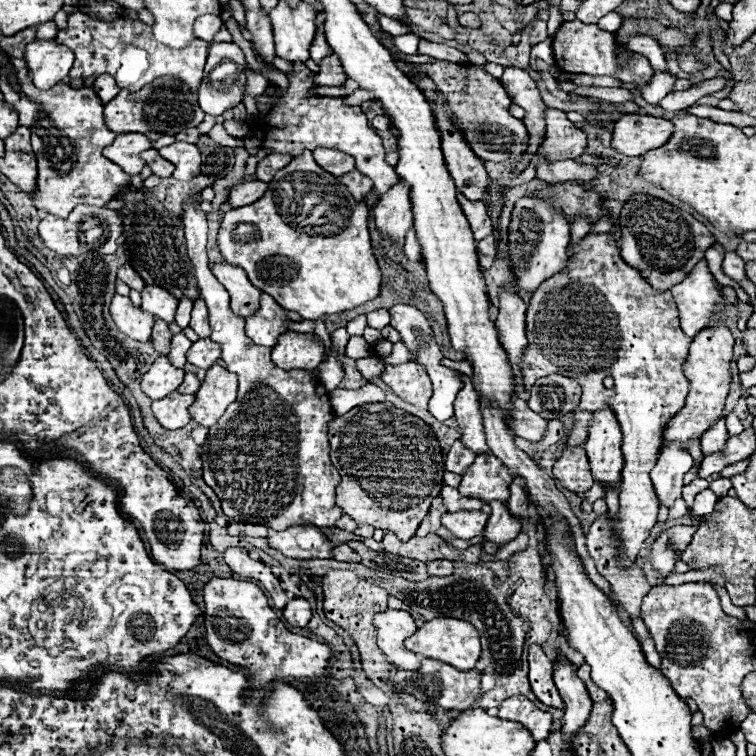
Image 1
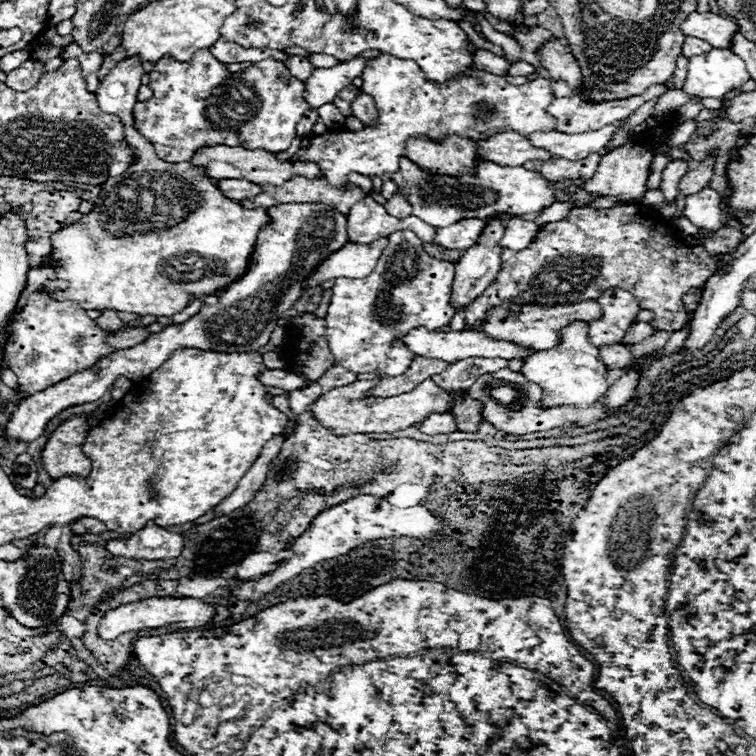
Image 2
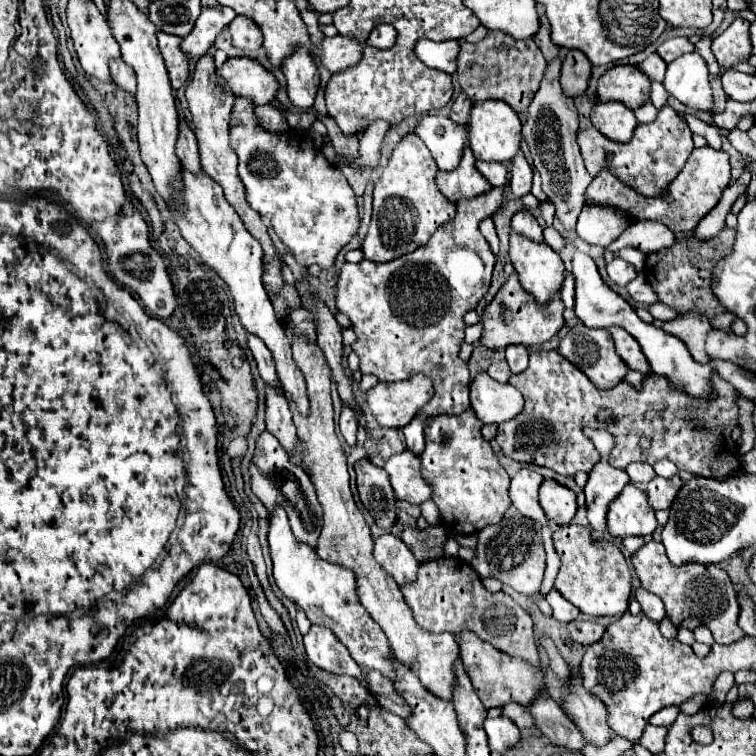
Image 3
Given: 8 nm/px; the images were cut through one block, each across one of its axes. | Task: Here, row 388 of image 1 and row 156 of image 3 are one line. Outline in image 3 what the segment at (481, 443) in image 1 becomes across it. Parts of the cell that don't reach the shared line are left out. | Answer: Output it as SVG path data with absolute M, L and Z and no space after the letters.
M466 146L464 160L460 160L460 164L454 170L438 172L438 176L436 176L438 190L452 202L458 202L462 198L474 198L492 188L490 182L482 174L478 174L474 162L476 162L476 158L474 158L470 146Z

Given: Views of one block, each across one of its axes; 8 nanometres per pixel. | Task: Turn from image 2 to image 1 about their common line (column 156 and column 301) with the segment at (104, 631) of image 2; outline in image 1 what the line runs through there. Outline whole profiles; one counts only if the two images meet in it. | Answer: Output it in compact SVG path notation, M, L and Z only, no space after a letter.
M294 598L286 604L284 608L284 618L290 626L298 626L298 628L304 628L308 626L310 618L312 618L312 610L310 610L310 604L304 600L304 598Z

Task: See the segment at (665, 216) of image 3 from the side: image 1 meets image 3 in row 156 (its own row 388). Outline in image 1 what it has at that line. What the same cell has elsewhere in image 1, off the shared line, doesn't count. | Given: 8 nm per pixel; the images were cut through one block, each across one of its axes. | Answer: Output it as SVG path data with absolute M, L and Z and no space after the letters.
M718 324L718 326L714 326L714 328L706 328L706 330L702 330L698 336L694 336L694 340L692 340L692 344L690 344L688 358L686 358L686 362L684 362L684 374L686 374L686 378L690 380L690 392L688 392L688 396L686 396L684 408L682 408L674 418L670 418L670 422L666 424L662 446L672 444L672 442L680 442L682 448L688 452L690 440L700 440L702 434L704 434L716 420L724 418L726 396L728 396L729 386L732 380L732 374L730 374L732 346L734 346L734 338L732 338L730 330L728 330L724 324Z

